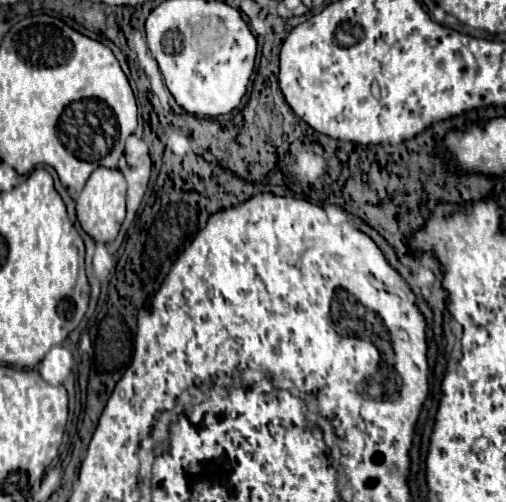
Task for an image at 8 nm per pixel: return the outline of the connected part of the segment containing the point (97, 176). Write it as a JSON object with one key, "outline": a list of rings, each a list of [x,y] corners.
{"outline":[[[95,168],[95,172],[89,176],[85,188],[77,198],[77,220],[95,242],[109,244],[117,238],[121,222],[125,220],[125,192],[127,182],[119,170]]]}

